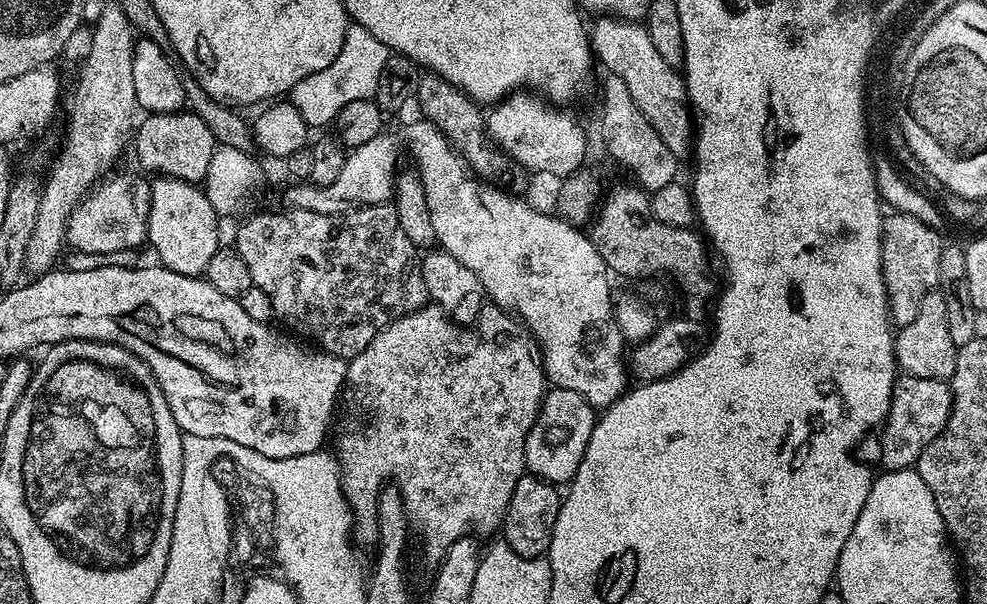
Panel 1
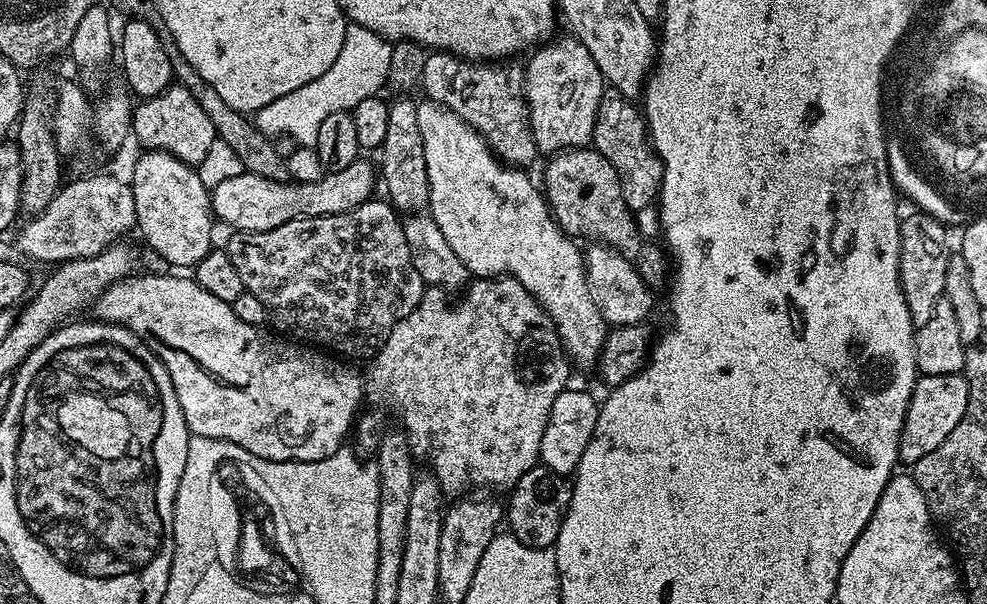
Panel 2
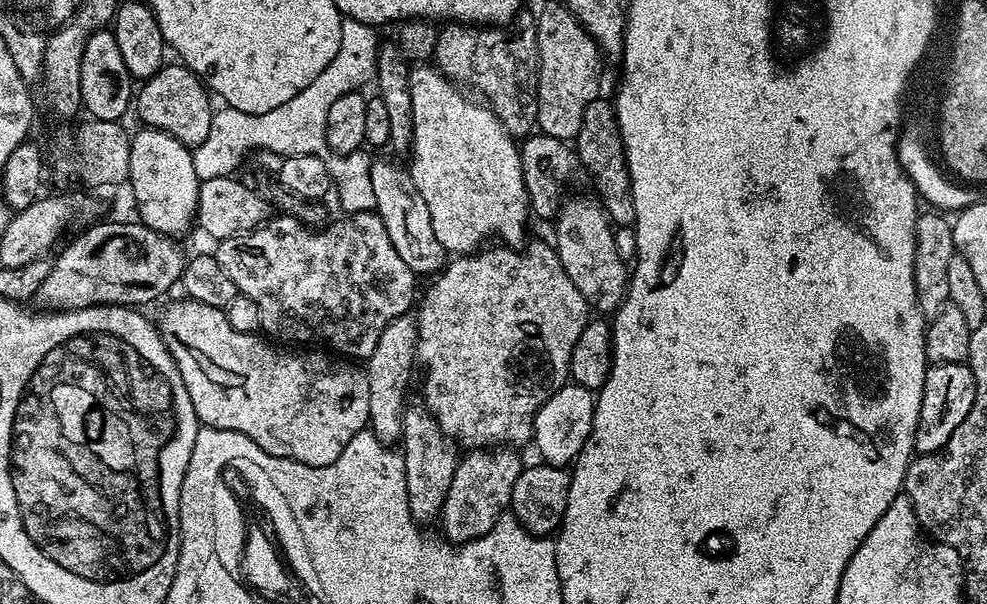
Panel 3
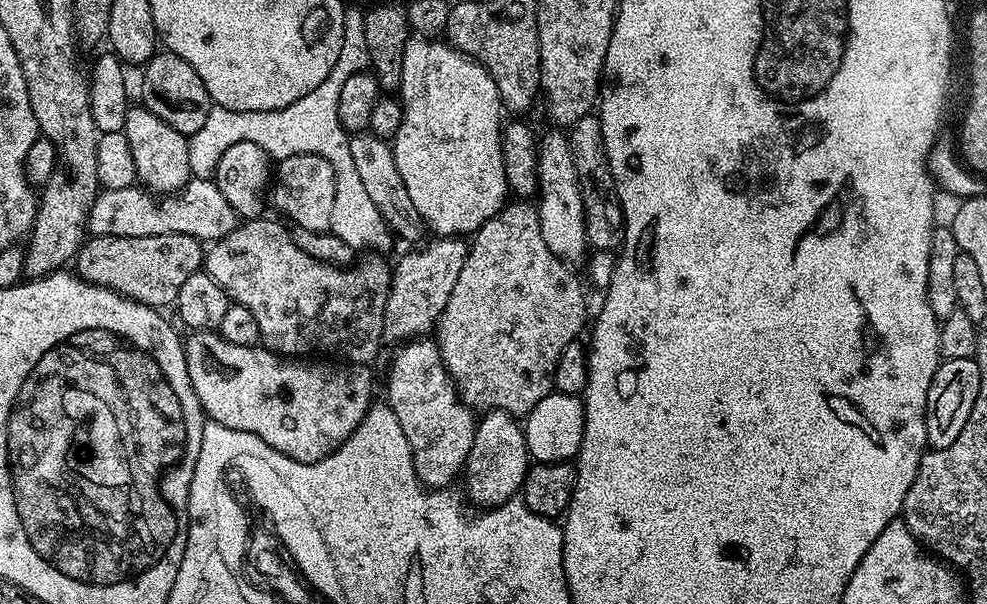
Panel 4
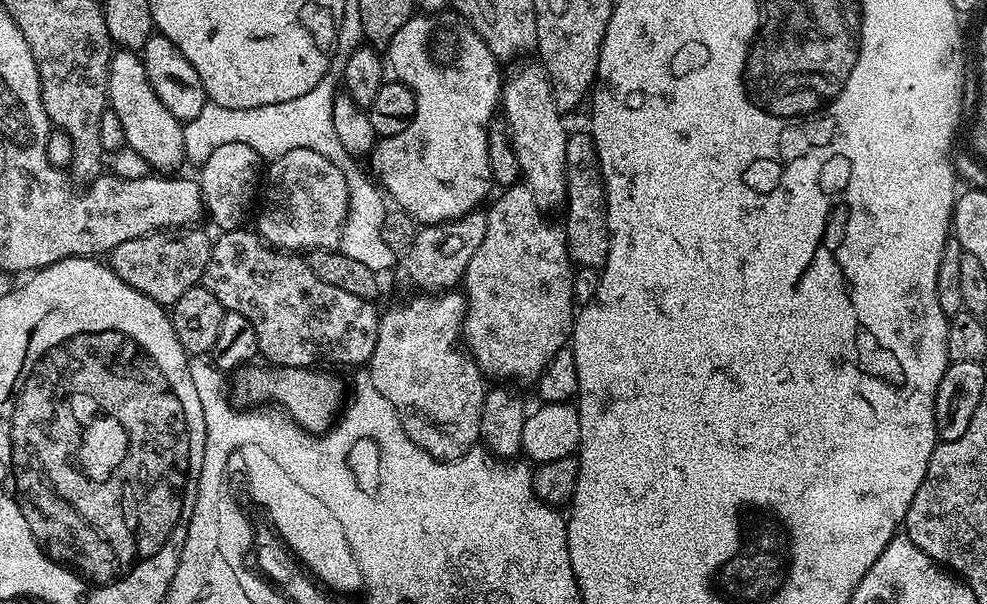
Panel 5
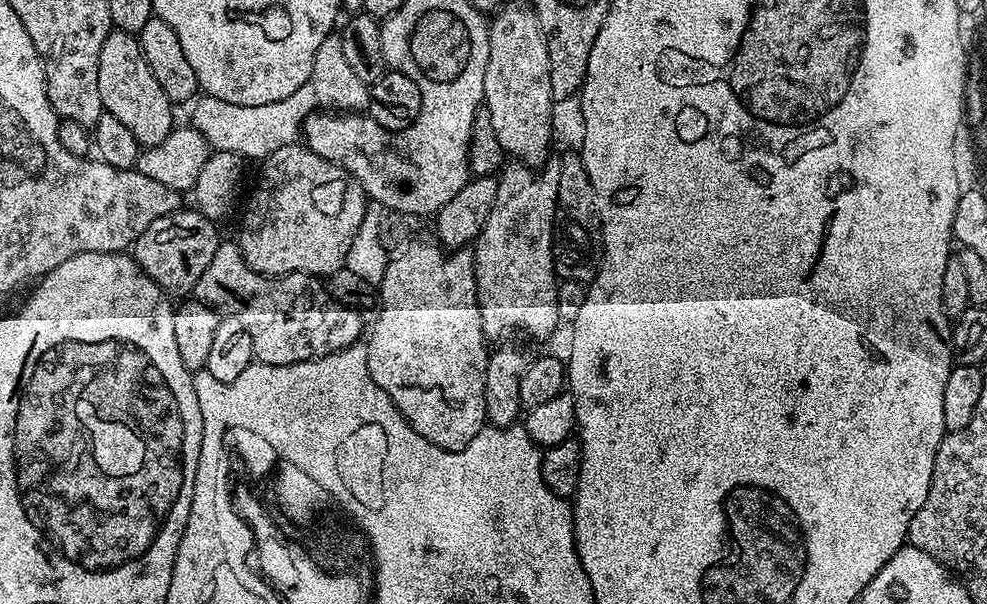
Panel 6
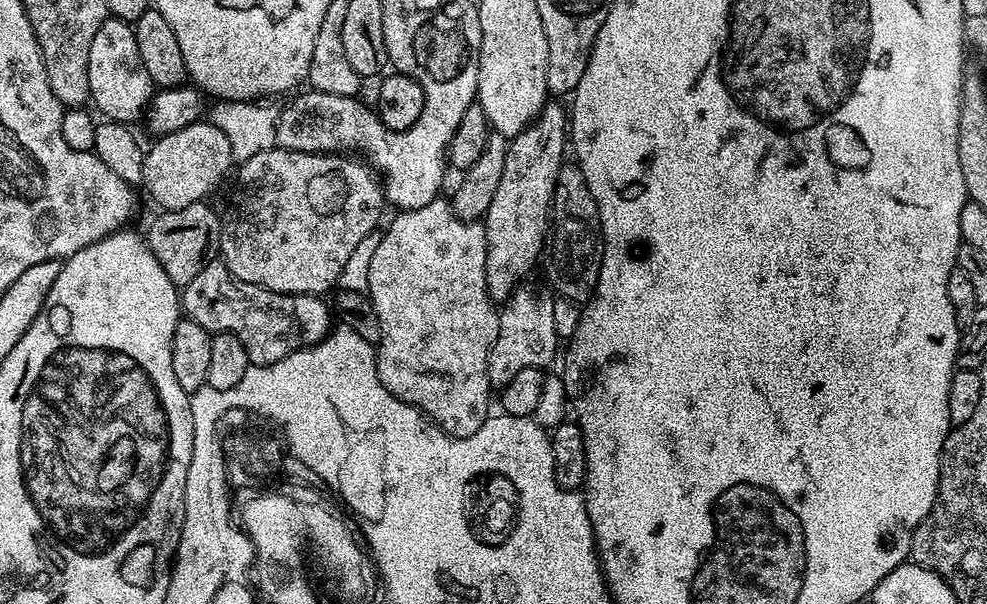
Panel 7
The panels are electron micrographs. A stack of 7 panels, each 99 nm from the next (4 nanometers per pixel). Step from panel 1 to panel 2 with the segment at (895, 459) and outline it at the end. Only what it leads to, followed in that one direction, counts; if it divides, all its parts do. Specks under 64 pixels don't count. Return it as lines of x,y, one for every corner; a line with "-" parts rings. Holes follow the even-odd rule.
961,373
920,376
912,391
902,426
899,463
911,466
926,458
930,450
938,450
938,446
950,438
954,426
962,422
962,414
966,414
967,405
968,383

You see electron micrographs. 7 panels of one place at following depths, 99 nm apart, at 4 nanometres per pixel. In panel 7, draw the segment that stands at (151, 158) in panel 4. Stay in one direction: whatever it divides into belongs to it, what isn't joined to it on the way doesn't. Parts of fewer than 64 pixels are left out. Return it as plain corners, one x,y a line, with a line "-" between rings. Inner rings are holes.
109,18
106,22
102,22
102,26
98,26
98,34
94,34
94,42
90,42
90,66
88,67
90,70
90,100
94,105
96,103
95,111
99,113
103,119
106,120
116,120
119,124
127,124
131,125
133,123
132,120
136,120
145,115
146,109
154,95
154,85
152,79
150,78
150,74
146,74
146,66
142,66
142,58
138,54
138,42
136,41
136,29
133,27
131,23
127,20
117,20
115,18

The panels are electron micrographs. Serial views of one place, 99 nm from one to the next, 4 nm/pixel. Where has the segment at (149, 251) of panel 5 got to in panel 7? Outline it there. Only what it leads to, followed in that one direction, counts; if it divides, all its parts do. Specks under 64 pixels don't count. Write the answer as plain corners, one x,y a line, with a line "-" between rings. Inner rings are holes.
208,202
191,204
173,212
161,211
159,215
160,217
149,226
148,232
146,231
146,239
154,258
158,258
170,282
177,286
194,282
194,278
202,274
208,261
220,251
221,217
219,215
216,217
215,210

